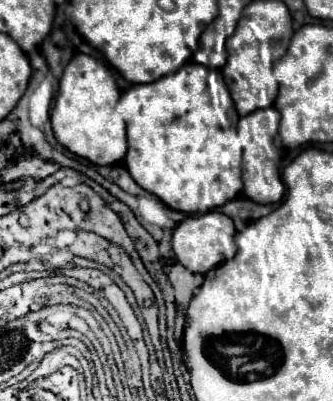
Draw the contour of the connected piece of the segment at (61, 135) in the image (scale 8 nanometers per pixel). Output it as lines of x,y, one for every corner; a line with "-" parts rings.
76,55
64,69
51,110
51,126
60,145
78,157
88,159
94,165
114,165
126,155
126,123
116,113
120,91
110,73
110,67
94,57

